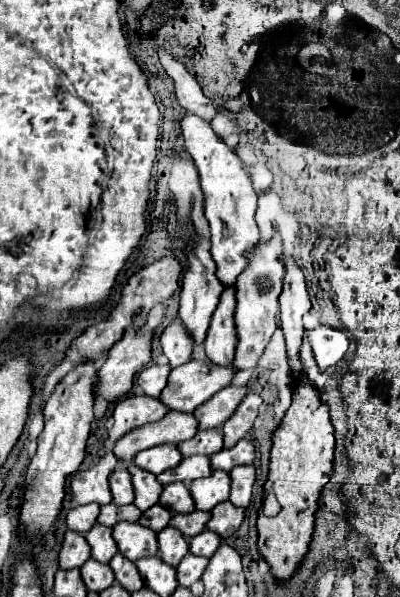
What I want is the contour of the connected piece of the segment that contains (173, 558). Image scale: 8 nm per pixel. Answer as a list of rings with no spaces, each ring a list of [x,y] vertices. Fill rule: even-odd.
[[[167,525],[163,531],[159,531],[157,539],[159,539],[159,557],[173,567],[177,567],[179,561],[189,553],[187,539],[183,537],[181,531],[177,531],[171,525]]]

